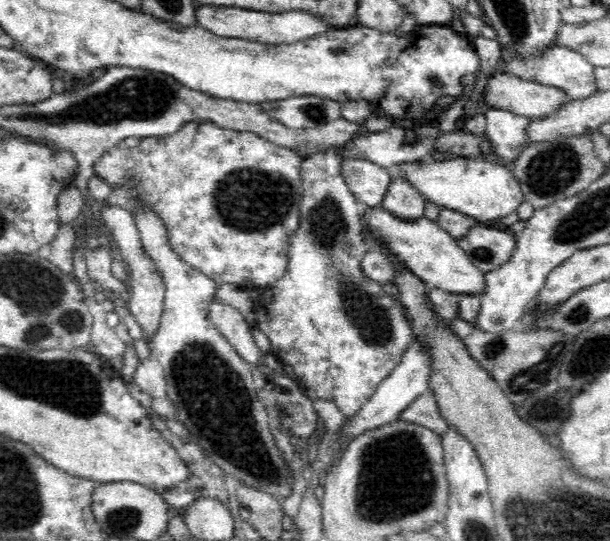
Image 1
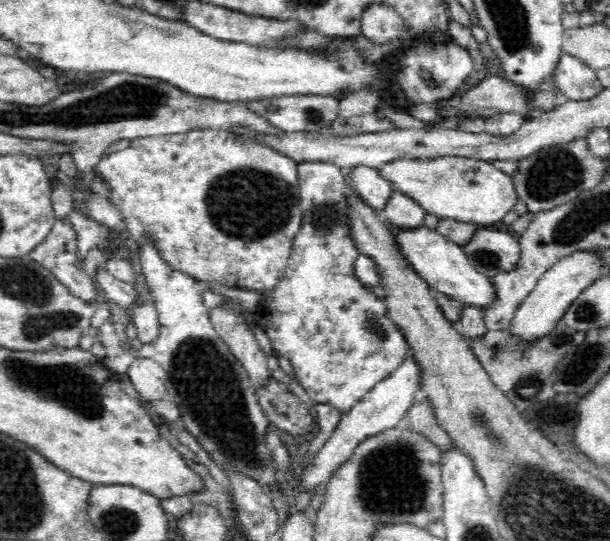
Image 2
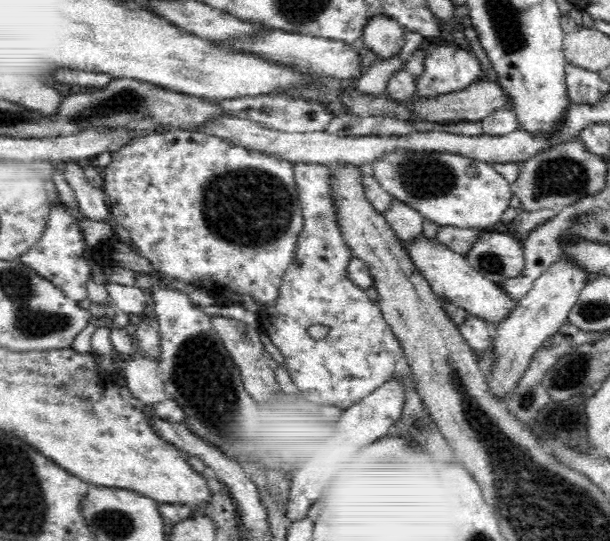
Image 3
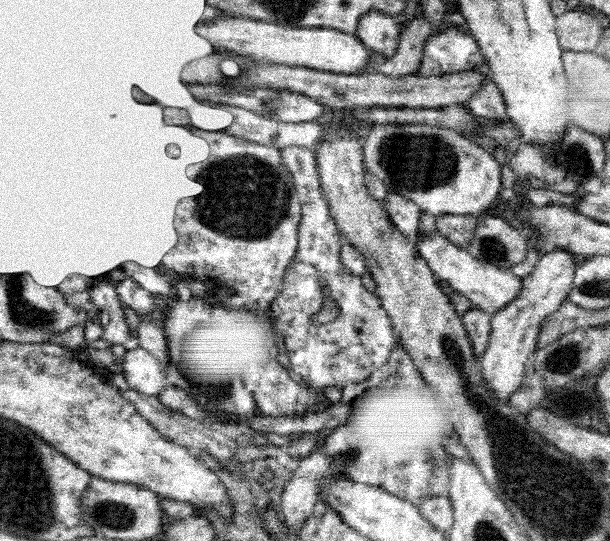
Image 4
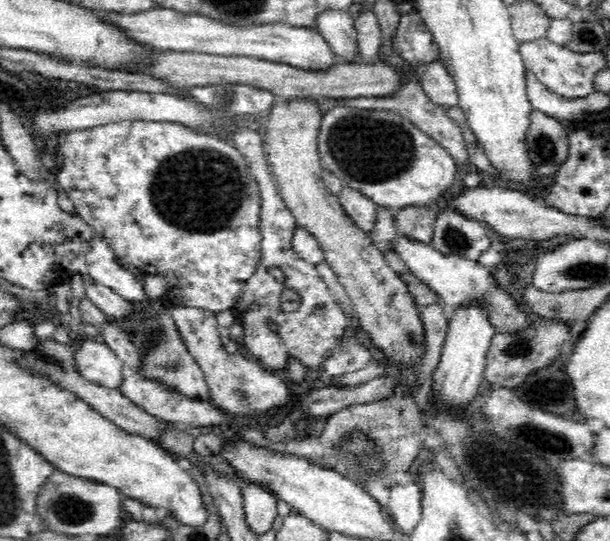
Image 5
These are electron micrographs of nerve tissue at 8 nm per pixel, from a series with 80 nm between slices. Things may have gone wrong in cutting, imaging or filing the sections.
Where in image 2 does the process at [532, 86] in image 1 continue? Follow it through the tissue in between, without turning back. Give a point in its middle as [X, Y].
[494, 95]

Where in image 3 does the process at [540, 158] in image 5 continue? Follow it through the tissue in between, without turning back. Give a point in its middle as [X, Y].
[557, 178]

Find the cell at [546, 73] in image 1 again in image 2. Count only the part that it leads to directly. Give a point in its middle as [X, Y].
[578, 82]

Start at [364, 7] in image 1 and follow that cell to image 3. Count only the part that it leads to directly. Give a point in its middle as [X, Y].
[385, 37]

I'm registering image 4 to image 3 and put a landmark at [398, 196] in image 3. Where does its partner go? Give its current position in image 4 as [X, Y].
[395, 180]

